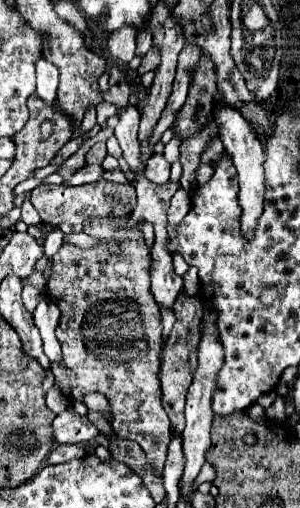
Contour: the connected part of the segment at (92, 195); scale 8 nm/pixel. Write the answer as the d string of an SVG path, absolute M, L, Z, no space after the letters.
M101 179L97 183L87 183L87 185L79 185L79 187L63 187L63 185L51 185L49 187L49 185L39 185L31 193L31 203L39 211L43 223L57 225L63 233L69 235L69 233L79 233L85 219L91 219L91 217L109 217L107 195L113 195L113 193L121 193L121 197L133 197L135 199L135 189L129 183L117 185L117 183L109 183L109 181Z

